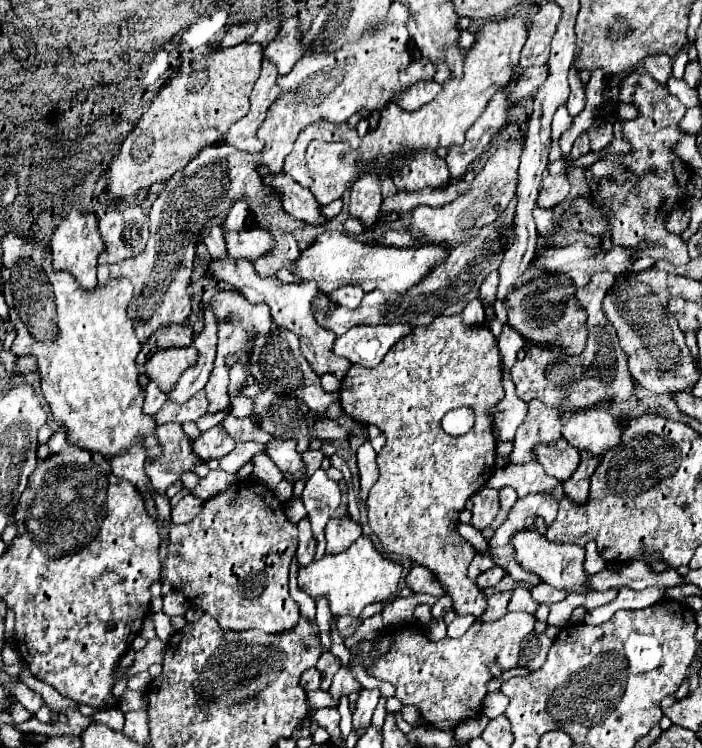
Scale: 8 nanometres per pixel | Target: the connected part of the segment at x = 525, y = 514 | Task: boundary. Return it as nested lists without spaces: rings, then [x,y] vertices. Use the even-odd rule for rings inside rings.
[[[548,492],[528,494],[520,500],[516,500],[516,504],[510,512],[510,518],[490,538],[490,542],[488,542],[490,548],[500,548],[500,546],[510,544],[512,536],[518,530],[530,528],[534,524],[534,518],[538,518],[538,516],[542,516],[546,524],[550,524],[556,518],[556,512],[558,512],[558,500]]]

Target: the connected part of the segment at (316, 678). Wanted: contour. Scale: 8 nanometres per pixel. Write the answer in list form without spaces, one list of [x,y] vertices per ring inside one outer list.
[[[316,668],[306,670],[306,672],[302,674],[302,680],[300,680],[300,684],[302,684],[302,688],[304,688],[306,692],[320,690],[320,682],[322,682],[322,674],[320,674]]]

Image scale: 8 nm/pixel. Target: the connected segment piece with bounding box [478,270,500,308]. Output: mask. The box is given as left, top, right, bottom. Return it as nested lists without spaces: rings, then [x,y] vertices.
[[[494,270],[494,272],[490,272],[490,276],[484,280],[484,284],[482,284],[482,290],[480,290],[480,298],[482,298],[482,302],[484,304],[488,304],[490,308],[492,308],[492,302],[494,302],[494,296],[496,296],[496,286],[498,286],[498,280],[500,280],[500,274],[498,274],[498,270]]]

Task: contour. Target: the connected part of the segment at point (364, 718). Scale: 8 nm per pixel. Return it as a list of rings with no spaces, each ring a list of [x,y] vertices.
[[[362,690],[356,702],[356,712],[354,712],[354,728],[358,732],[364,732],[370,726],[374,708],[380,700],[380,690]]]

